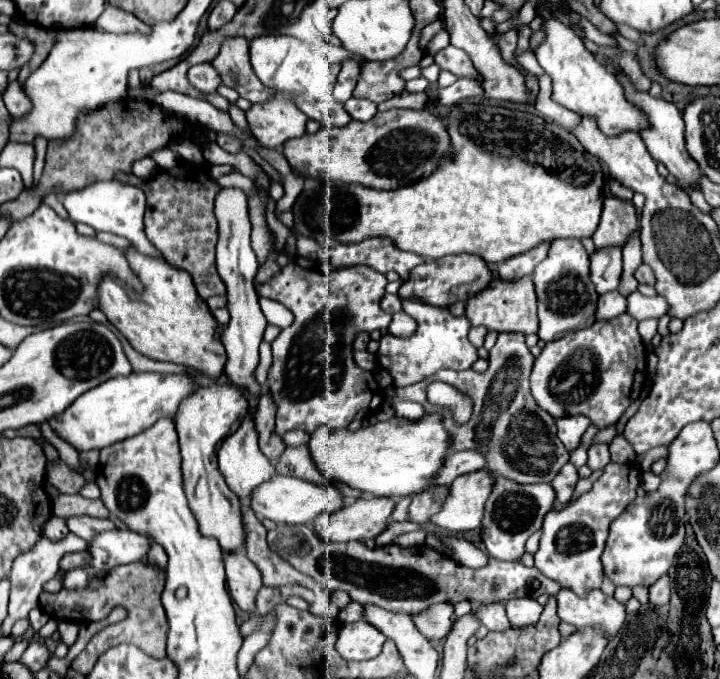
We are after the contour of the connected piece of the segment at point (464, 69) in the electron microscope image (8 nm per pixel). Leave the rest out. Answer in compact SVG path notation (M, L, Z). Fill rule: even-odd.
M452 45L444 47L442 51L438 51L434 55L436 59L436 65L440 65L442 69L448 69L452 71L454 75L458 77L464 77L464 75L476 75L476 69L472 67L472 61L468 59L468 55Z

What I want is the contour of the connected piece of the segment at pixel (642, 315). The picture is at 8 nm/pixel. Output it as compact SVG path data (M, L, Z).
M632 291L628 297L628 307L626 307L626 313L628 315L634 315L638 321L642 319L648 319L648 317L664 317L668 315L668 301L660 295L656 297L644 297L640 295L640 291Z

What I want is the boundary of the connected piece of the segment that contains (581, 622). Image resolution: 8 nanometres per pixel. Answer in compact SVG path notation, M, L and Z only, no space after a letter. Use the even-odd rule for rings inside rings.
M562 587L556 599L558 617L564 623L574 625L576 629L584 629L588 625L600 627L610 637L614 637L626 617L624 605L618 603L614 597L604 595L602 589L592 589L586 593L586 597L578 597L568 587Z

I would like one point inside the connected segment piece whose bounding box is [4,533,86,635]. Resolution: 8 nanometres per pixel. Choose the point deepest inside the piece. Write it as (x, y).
(32, 568)

